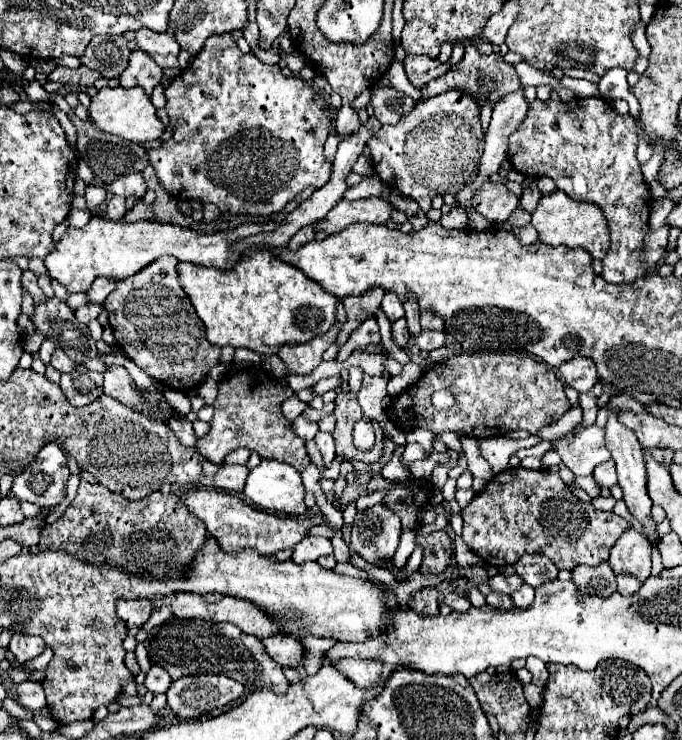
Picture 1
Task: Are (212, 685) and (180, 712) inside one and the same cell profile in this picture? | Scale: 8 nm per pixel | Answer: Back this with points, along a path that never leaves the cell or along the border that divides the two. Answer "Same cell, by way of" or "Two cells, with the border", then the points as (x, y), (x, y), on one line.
Same cell, by way of (201, 706)

